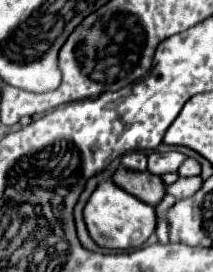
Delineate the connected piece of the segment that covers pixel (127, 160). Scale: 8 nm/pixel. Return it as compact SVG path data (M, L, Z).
M133 151L133 153L123 155L121 157L121 163L127 169L147 169L147 155L145 153L139 153L139 151Z

